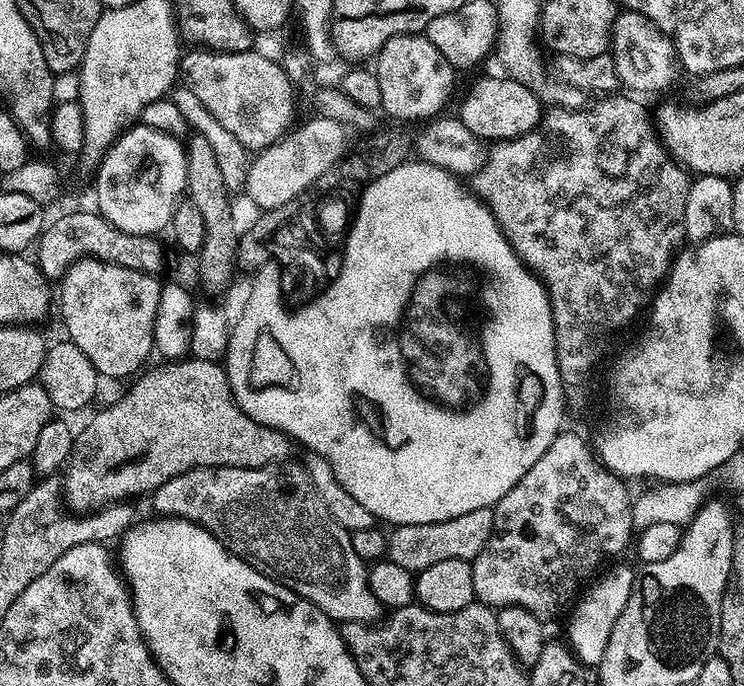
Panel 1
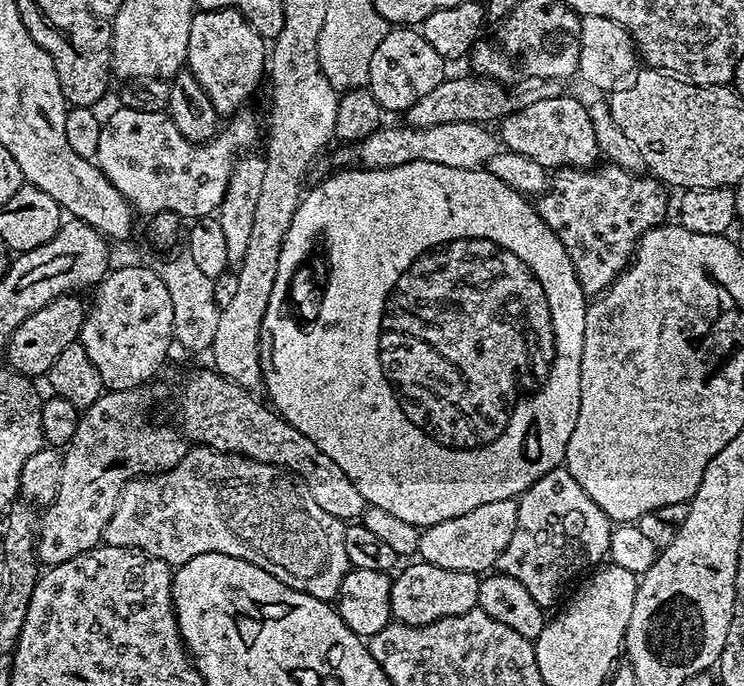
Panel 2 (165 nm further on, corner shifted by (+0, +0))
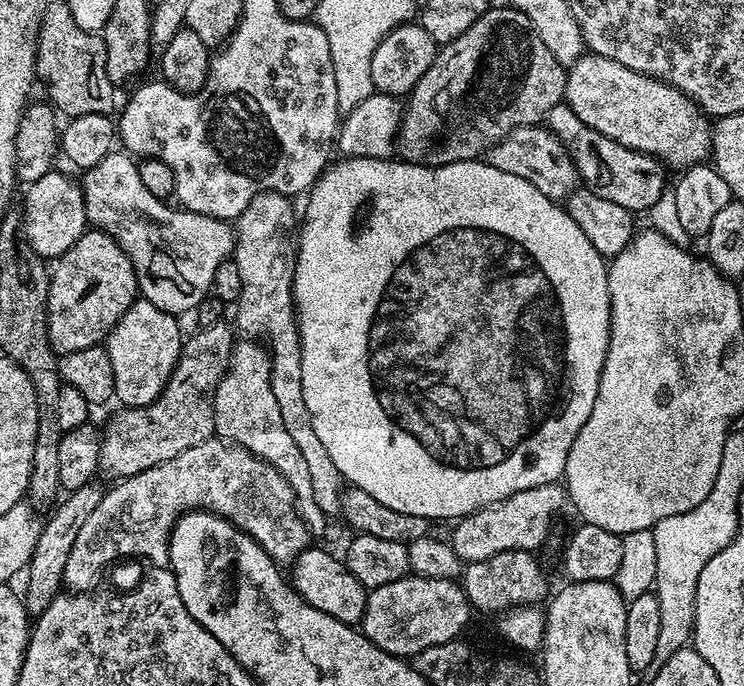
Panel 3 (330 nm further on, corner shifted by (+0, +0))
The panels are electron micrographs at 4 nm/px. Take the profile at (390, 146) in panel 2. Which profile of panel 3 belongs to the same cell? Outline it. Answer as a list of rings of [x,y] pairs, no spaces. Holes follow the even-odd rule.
[[[544,126],[514,130],[494,147],[488,149],[486,162],[494,166],[494,170],[514,174],[517,178],[526,178],[530,186],[538,186],[538,190],[542,190],[546,198],[557,202],[567,201],[568,197],[578,188],[578,177],[572,155],[568,153],[564,143]]]

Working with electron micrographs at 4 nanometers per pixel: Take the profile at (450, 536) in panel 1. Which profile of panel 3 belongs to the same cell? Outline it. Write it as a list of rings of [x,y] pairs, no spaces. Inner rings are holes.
[[[559,483],[543,484],[534,486],[530,490],[518,490],[518,494],[510,494],[510,498],[500,500],[497,504],[491,504],[485,508],[480,508],[477,512],[471,512],[469,516],[462,516],[455,521],[456,528],[450,535],[450,543],[454,554],[458,554],[461,562],[473,564],[482,562],[482,558],[494,558],[494,554],[502,554],[502,550],[522,550],[523,552],[535,553],[536,548],[544,544],[544,539],[552,532],[552,523],[556,520],[556,515],[566,508],[566,492]]]

